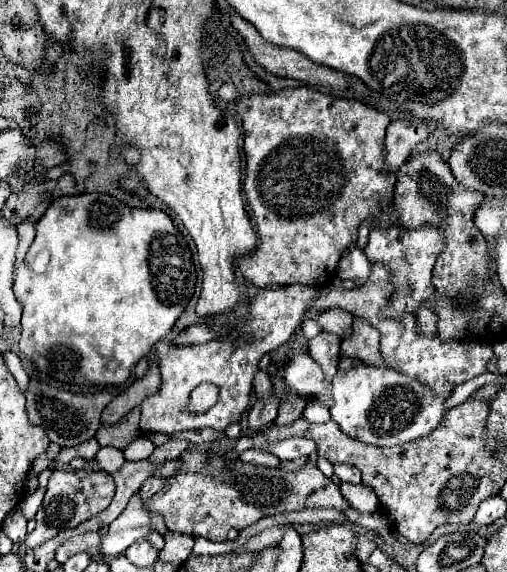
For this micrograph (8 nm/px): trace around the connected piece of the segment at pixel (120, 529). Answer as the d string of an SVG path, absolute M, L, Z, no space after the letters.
M134 492L124 512L110 524L108 532L102 536L102 552L106 556L120 556L134 542L144 540L152 534L150 514L140 504L140 494Z

